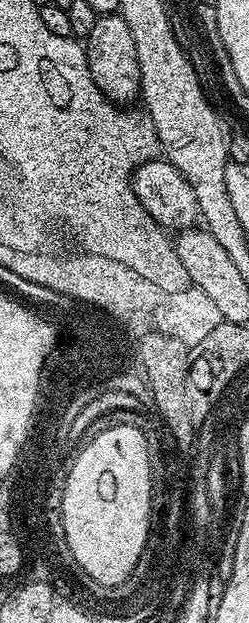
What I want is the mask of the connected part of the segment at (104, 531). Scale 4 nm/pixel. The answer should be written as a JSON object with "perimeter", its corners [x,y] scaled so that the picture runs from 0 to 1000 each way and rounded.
{"perimeter":[[[442,684],[402,692],[293,730],[257,777],[257,854],[289,873],[289,892],[309,913],[329,913],[414,944],[486,941],[502,934],[554,902],[570,864],[586,864],[586,828],[602,823],[598,708],[590,692],[554,684]]]}

